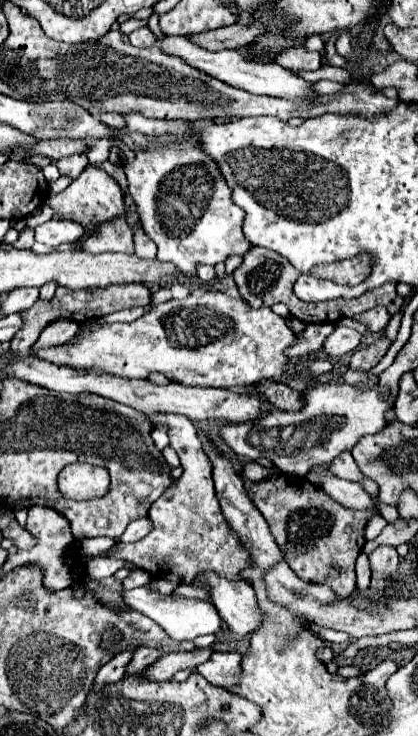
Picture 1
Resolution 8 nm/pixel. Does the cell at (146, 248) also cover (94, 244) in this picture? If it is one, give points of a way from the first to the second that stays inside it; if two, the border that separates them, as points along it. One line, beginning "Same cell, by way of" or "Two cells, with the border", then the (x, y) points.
Two cells, with the border (126, 216), (128, 225), (130, 226), (130, 229), (132, 229), (132, 231), (134, 232), (134, 247), (136, 250), (135, 254)

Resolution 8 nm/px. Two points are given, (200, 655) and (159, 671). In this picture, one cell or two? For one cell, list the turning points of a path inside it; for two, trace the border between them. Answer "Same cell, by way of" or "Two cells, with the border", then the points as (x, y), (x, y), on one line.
Same cell, by way of (179, 661)

